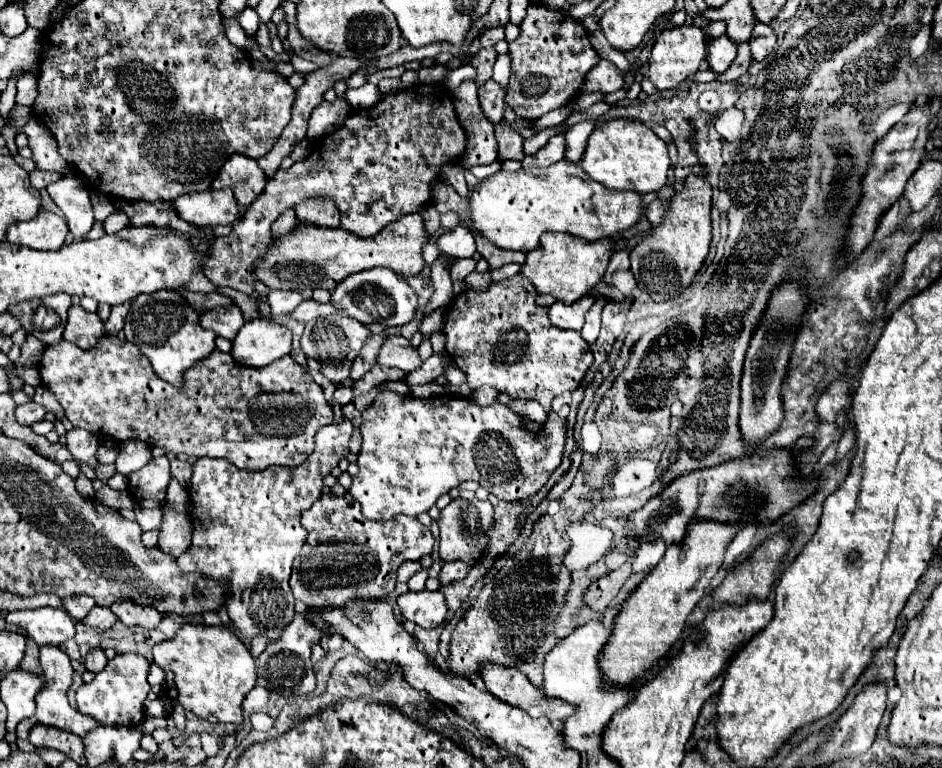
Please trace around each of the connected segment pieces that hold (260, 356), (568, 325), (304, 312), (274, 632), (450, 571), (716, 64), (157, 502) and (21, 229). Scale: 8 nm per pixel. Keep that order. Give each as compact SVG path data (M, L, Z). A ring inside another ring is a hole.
M249 320L233 340L231 356L241 366L267 366L291 352L293 332L273 320Z
M581 296L581 300L575 300L573 304L561 304L555 302L549 308L549 318L553 320L553 324L557 328L565 328L565 330L581 330L583 328L583 320L587 310L593 306L595 298L593 296Z
M305 300L305 302L301 302L293 312L291 312L291 316L295 318L295 320L299 320L299 322L309 322L309 320L315 320L315 318L319 318L319 316L329 316L329 314L333 314L335 312L335 308L333 308L333 304L319 304L319 302L315 302L315 300Z
M345 418L341 424L331 424L317 432L313 454L297 468L267 468L267 470L241 470L221 458L199 458L193 466L189 482L189 514L193 520L193 540L177 564L187 572L201 570L215 580L229 580L229 600L225 600L229 618L235 628L245 636L279 636L287 622L293 620L293 592L289 588L289 574L293 558L305 544L305 528L301 526L301 512L307 510L323 488L323 478L349 454L349 438L353 424Z
M457 560L457 562L451 562L451 564L443 564L439 580L441 580L441 584L449 584L449 582L465 578L467 572L469 572L469 566L465 562Z
M719 36L709 42L705 60L709 62L709 68L713 72L725 72L735 60L735 56L737 56L737 46L733 46L733 42L727 36Z
M167 456L153 458L141 470L129 474L129 492L143 508L159 508L167 496L169 484L169 460Z
M39 210L39 214L29 222L17 222L9 226L7 240L11 244L29 246L33 250L53 250L49 246L61 248L67 236L67 222L53 212Z

